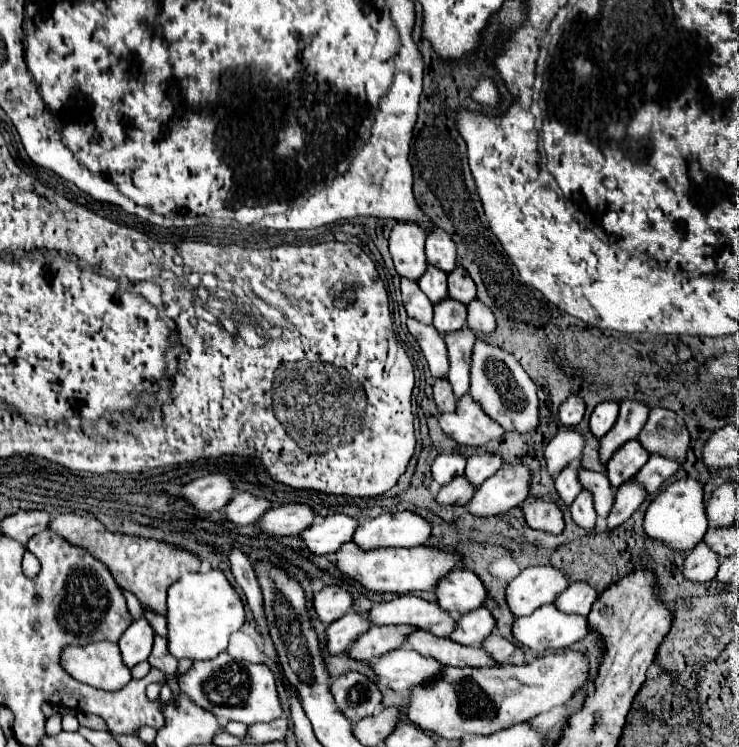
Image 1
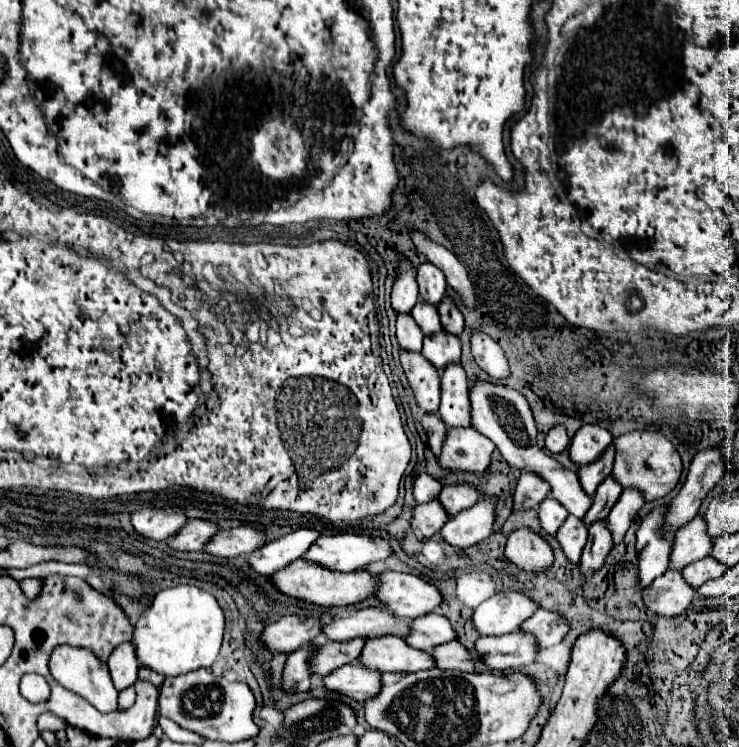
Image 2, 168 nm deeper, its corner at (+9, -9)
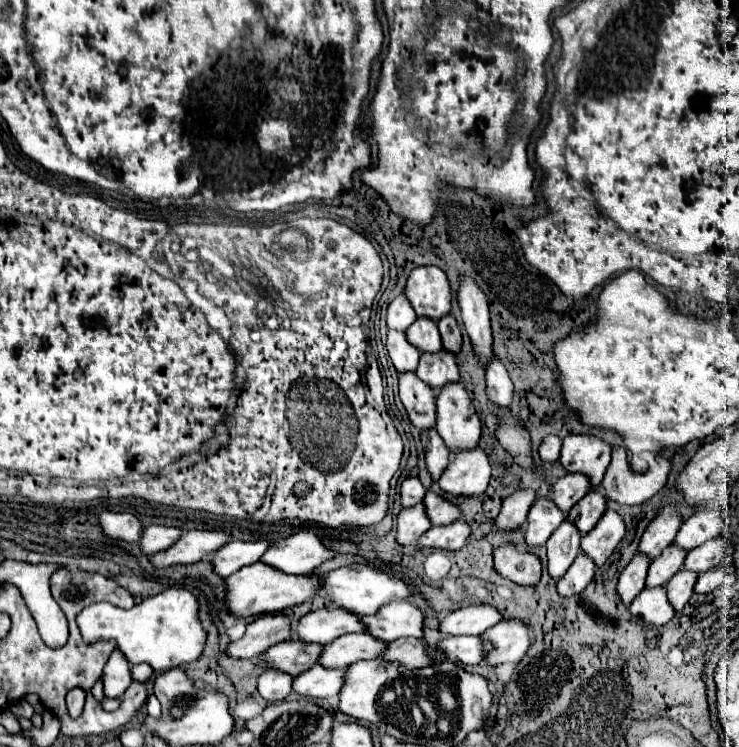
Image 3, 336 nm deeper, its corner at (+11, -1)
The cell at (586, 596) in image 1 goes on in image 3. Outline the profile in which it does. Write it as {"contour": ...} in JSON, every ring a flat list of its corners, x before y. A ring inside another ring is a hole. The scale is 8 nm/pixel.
{"contour":[[510,620,510,622,498,622,490,630,486,630,480,636,484,642,492,644,492,650,484,656,484,664,496,666,502,662,520,662,524,656,524,650,532,644,532,636,528,634,528,628,520,620]]}

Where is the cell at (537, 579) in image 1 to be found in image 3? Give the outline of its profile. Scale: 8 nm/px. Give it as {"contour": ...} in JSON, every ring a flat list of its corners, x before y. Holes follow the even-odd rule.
{"contour":[[488,604,466,606,450,612,438,624,444,636,480,636,502,620,500,612]]}

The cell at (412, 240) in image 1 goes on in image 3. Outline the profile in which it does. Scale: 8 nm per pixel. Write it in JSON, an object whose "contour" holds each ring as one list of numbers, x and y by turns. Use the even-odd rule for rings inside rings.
{"contour":[[404,296,394,298,394,302,388,306,388,314,386,314,388,330,406,332,414,320,416,320,416,312,412,310,412,306,408,306,408,300]]}

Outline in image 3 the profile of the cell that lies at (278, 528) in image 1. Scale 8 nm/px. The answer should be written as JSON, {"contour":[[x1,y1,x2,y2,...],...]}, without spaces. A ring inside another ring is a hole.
{"contour":[[190,530,184,532,168,550,156,552,150,558,154,568,168,568,172,564,192,564,204,560,204,556,214,554,224,542,230,542,230,536,224,532,210,530]]}

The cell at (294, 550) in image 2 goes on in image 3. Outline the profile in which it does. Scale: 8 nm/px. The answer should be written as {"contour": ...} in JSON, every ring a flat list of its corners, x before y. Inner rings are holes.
{"contour":[[230,540,220,550,216,550,216,554,210,558,212,570,224,578,224,576,240,570,240,566,258,562,260,554,264,554,264,550,268,550,270,544,272,544,272,540,258,540,258,542]]}

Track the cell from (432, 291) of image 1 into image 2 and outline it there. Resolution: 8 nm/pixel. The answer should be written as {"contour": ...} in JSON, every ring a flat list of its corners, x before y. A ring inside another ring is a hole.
{"contour":[[418,302,414,308,412,308,412,318,418,322,420,330,424,334,434,334,438,330,442,330,440,326,440,316,438,316,438,310,436,306,432,306,430,302]]}

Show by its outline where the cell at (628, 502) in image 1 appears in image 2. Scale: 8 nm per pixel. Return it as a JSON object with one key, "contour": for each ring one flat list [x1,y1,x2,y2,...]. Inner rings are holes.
{"contour":[[600,520,588,526,588,542,582,550,580,568,582,574,594,572,606,560,606,554,612,550,612,532,608,530,608,522]]}

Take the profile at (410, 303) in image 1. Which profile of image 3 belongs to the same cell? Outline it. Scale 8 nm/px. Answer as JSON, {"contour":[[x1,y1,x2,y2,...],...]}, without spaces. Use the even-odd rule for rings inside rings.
{"contour":[[396,330,388,332,386,348,388,348,390,360,398,372,414,372,418,368,420,352,412,350,412,346,408,346,408,342,404,342,404,334,400,334]]}

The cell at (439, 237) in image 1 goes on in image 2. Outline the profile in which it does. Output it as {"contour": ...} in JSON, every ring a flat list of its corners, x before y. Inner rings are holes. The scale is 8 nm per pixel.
{"contour":[[424,262,418,266,418,286,420,298,430,304,438,304,446,294,446,276,434,264]]}

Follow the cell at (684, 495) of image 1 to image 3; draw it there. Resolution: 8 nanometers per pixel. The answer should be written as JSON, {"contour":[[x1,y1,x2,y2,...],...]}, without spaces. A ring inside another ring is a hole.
{"contour":[[636,554,632,558,632,562,620,574,616,590,618,590,622,604,630,606,632,600,644,590,644,578,646,578,646,572,648,572,648,564,650,562,646,558,640,558,640,554]]}

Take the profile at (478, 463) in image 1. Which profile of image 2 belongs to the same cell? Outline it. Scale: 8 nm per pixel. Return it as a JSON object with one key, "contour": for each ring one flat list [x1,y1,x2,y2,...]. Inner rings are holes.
{"contour":[[458,482,458,484,444,486,440,496,438,496,438,500,442,502,442,506,446,506,446,512,450,516,454,516,458,510,474,506,474,502,478,498,480,498,478,490,472,484,468,484,468,482]]}

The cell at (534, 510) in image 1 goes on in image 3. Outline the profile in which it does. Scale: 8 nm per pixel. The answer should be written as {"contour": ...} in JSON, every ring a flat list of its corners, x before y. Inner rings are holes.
{"contour":[[504,544,494,550,494,570,520,586,536,586,540,582,542,564,530,552,520,552,514,544]]}

